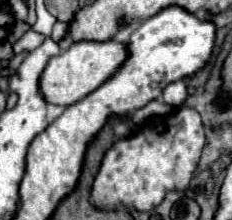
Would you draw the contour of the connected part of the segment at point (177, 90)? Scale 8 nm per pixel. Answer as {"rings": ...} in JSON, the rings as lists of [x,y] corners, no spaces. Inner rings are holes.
{"rings":[[[183,79],[181,81],[167,85],[162,93],[162,99],[164,103],[173,107],[179,107],[183,105],[188,96],[187,80],[188,79]]]}

